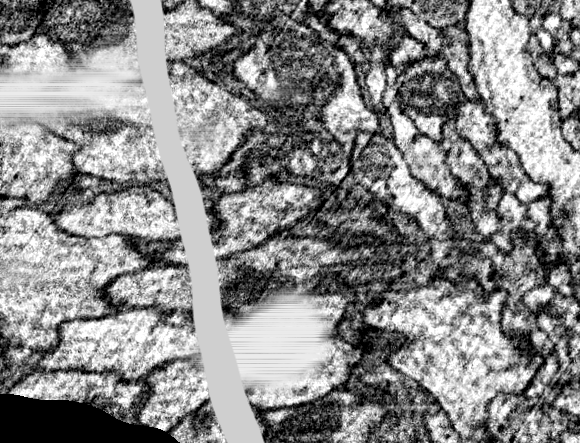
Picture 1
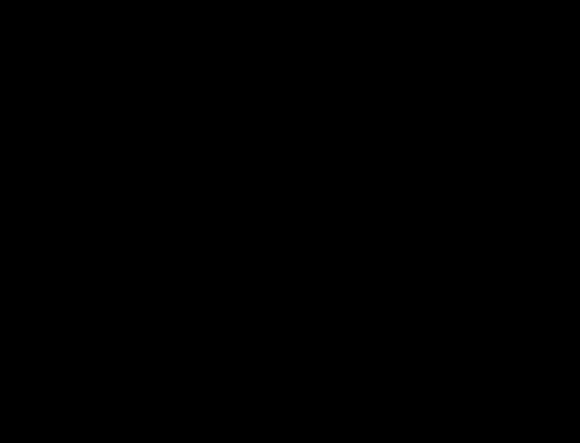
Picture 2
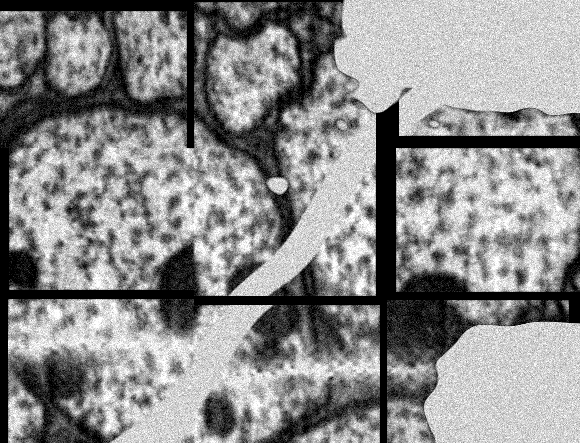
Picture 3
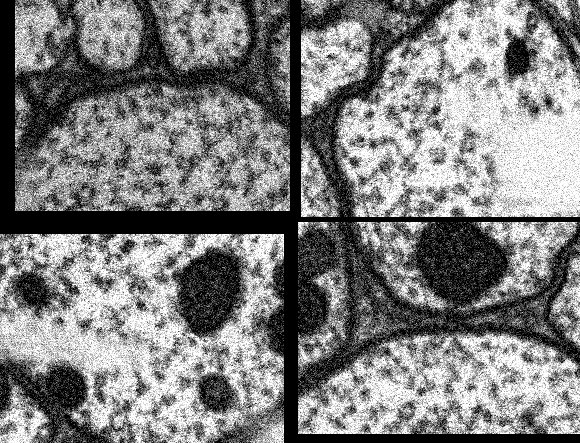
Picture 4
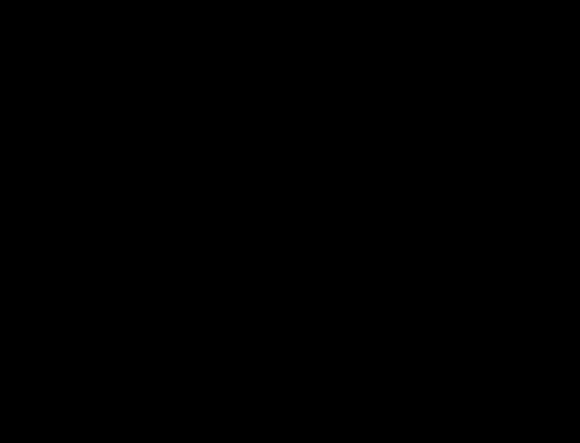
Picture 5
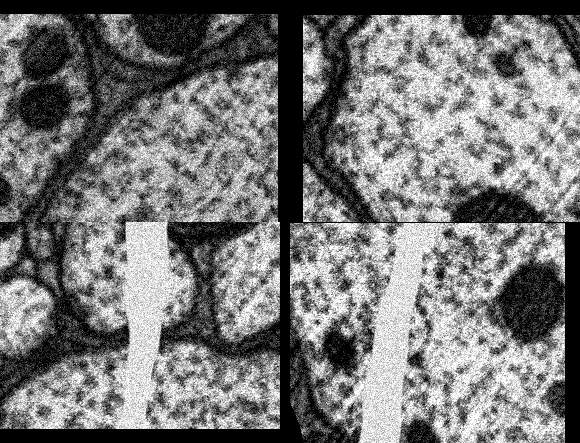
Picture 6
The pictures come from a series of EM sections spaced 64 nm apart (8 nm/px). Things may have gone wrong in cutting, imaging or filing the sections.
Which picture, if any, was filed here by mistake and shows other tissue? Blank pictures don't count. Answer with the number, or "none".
1

